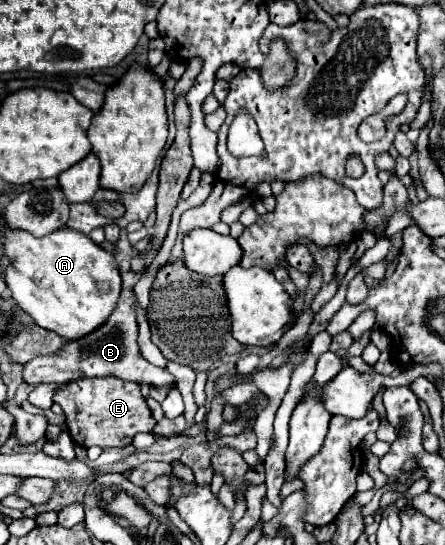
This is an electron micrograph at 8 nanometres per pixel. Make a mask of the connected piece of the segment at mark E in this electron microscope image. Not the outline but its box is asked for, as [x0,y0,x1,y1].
[54,377,156,449]

